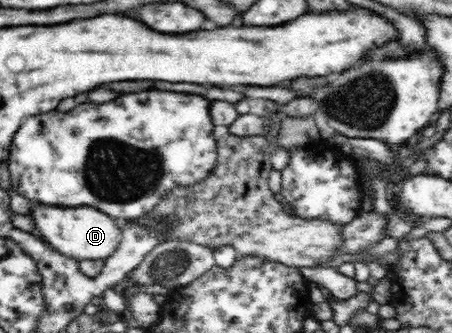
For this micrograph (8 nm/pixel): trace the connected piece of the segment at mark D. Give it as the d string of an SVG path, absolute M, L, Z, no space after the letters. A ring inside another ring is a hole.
M35 206L33 220L39 232L47 238L55 250L78 260L100 260L105 262L118 249L122 223L91 207Z

